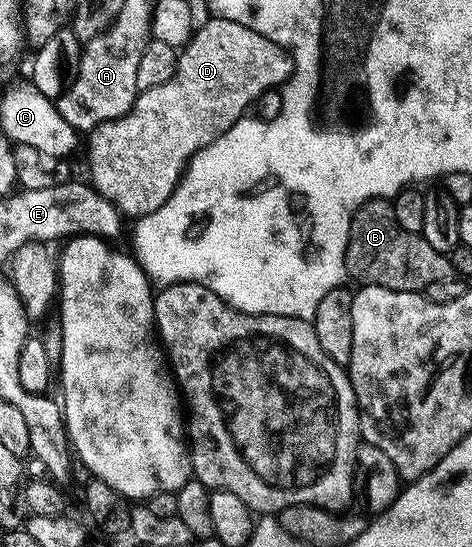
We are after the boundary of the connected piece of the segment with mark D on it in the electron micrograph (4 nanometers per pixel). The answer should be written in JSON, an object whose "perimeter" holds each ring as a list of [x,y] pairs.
{"perimeter":[[[209,17],[195,27],[191,41],[179,51],[176,71],[166,84],[158,88],[139,91],[136,103],[121,116],[99,122],[87,135],[88,174],[90,185],[110,202],[125,219],[144,218],[150,212],[162,208],[172,195],[188,159],[197,150],[206,148],[218,136],[225,134],[239,118],[245,117],[244,110],[253,105],[262,92],[281,87],[291,73],[291,59],[287,50],[276,45],[250,28],[232,20]]]}

